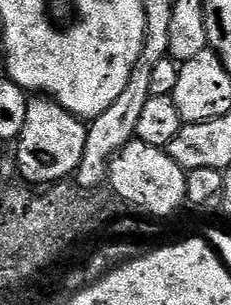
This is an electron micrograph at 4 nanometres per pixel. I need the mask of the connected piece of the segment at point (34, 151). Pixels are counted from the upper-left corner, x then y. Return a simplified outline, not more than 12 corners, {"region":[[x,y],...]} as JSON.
{"region":[[34,97],[18,134],[30,185],[69,180],[87,124],[55,99]]}

